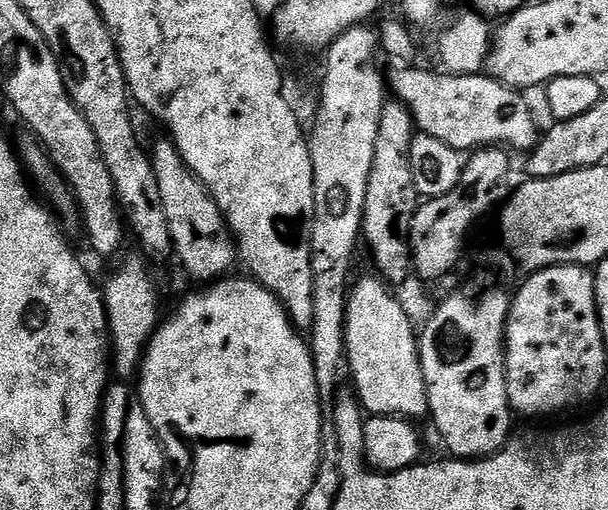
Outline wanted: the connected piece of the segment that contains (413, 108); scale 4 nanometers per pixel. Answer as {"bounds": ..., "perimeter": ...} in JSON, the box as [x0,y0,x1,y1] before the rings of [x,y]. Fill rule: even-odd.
{"bounds":[389,67,541,154],"perimeter":[[[400,67],[400,72],[389,76],[389,88],[394,99],[410,110],[419,132],[429,134],[464,154],[496,146],[507,150],[516,148],[527,154],[539,143],[541,128],[535,125],[535,116],[522,91],[505,86],[486,74],[456,76],[443,70],[426,72],[417,67]]]}

